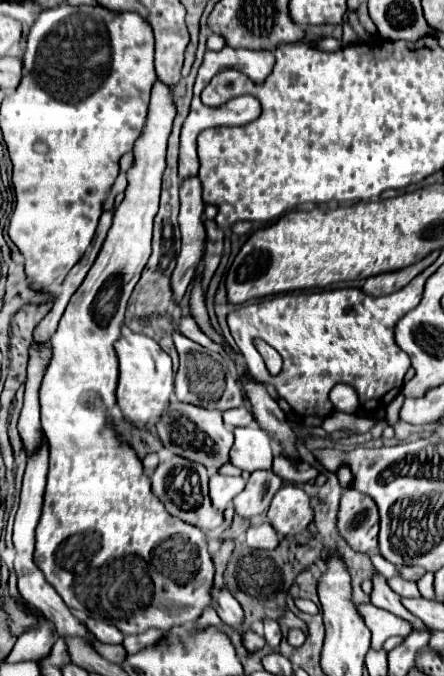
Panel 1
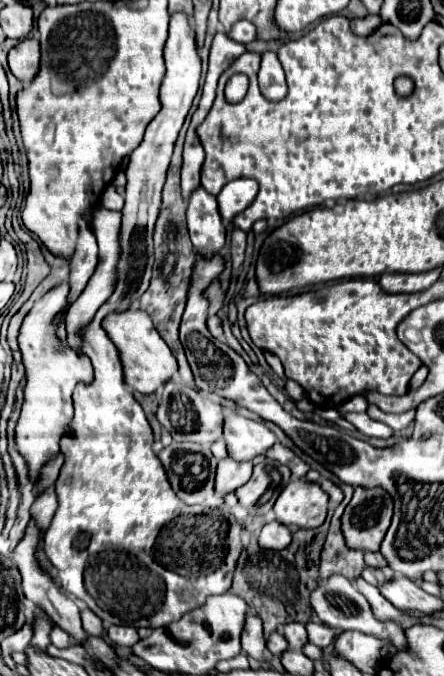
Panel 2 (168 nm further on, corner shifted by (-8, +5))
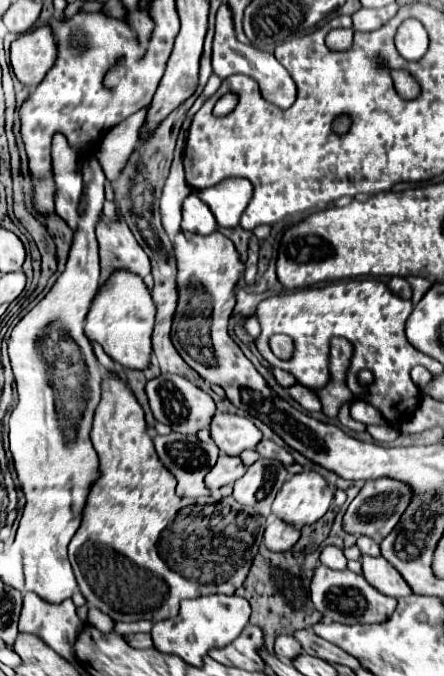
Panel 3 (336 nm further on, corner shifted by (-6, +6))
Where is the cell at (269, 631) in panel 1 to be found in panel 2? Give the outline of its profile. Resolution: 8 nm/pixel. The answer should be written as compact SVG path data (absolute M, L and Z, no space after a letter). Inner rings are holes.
M288 624L288 626L286 626L286 640L288 640L290 648L300 650L302 644L308 642L308 638L306 638L306 628L304 628L302 624Z

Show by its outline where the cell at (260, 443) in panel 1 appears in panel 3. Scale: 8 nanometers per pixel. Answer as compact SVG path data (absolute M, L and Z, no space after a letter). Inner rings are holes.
M220 411L212 417L210 435L226 455L240 455L244 449L254 449L262 439L260 429L250 419Z

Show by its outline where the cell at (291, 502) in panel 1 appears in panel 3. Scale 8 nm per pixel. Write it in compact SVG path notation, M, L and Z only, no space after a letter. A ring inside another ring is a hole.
M302 471L282 485L272 503L272 513L301 529L324 517L332 499L334 489L318 471Z

